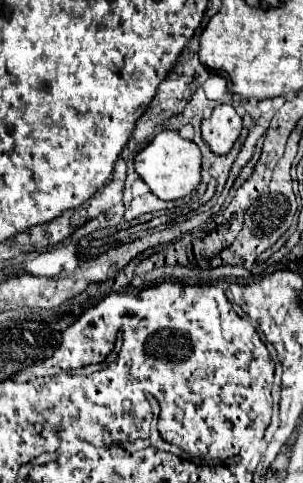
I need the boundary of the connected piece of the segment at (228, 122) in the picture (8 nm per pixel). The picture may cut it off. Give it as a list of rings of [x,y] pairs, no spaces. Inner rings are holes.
[[[216,105],[212,115],[202,121],[202,139],[216,155],[226,155],[242,131],[242,117],[232,105]]]

